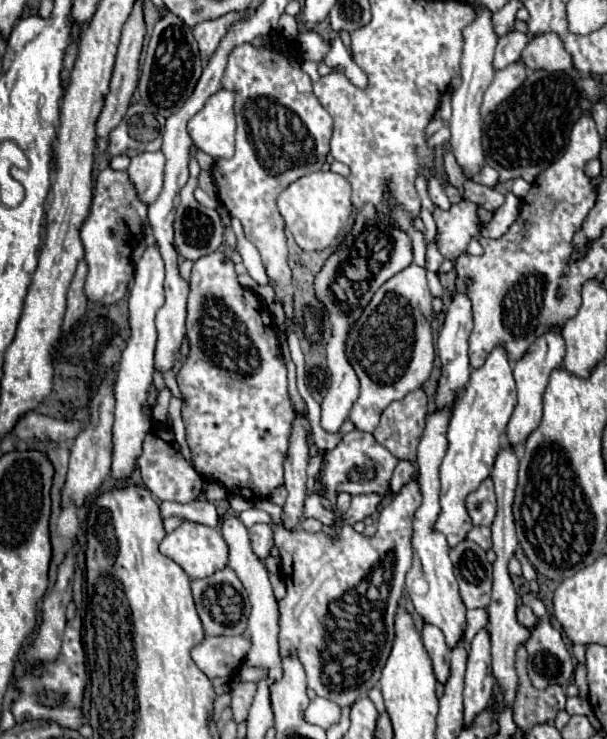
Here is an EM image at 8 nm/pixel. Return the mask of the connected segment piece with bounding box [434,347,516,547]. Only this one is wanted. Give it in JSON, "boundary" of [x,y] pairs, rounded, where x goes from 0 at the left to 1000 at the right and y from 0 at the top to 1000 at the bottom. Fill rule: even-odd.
{"boundary":[[[817,470],[791,499],[781,499],[761,537],[755,537],[741,575],[738,575],[738,610],[725,629],[725,697],[715,708],[715,719],[725,719],[741,740],[761,735],[771,719],[781,713],[768,691],[768,670],[784,664],[791,654],[807,643],[811,627],[824,613],[837,567],[850,551],[850,524],[843,513],[843,497],[827,470]]]}

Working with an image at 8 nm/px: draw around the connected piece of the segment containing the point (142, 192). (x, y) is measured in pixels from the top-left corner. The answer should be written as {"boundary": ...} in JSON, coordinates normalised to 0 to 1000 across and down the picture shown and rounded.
{"boundary":[[[267,204],[227,207],[211,226],[211,237],[224,250],[224,258],[234,267],[234,272],[247,277],[267,256],[267,240],[270,240]]]}

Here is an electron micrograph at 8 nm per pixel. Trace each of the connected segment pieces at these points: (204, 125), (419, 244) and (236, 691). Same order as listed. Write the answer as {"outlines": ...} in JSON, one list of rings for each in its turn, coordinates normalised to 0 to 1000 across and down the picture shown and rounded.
{"outlines":[[[[362,120],[310,166],[310,180],[320,196],[353,215],[379,215],[386,210],[389,164],[382,145],[386,129]]],[[[682,310],[682,313],[675,315],[675,321],[679,321],[680,353],[689,360],[702,364],[702,329],[699,329],[699,315],[689,313],[689,310]]],[[[392,924],[382,932],[382,962],[386,962],[386,978],[405,976],[409,957],[415,954],[415,940],[422,938],[422,924]]]]}

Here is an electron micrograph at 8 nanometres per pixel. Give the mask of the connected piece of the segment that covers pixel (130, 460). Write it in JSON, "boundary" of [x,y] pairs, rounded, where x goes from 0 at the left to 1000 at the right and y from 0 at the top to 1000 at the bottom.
{"boundary":[[[244,302],[237,304],[237,329],[244,332],[241,342],[234,350],[224,356],[224,369],[221,369],[221,386],[214,391],[214,405],[211,405],[211,437],[214,437],[214,459],[201,475],[198,497],[194,497],[194,513],[188,521],[188,535],[191,535],[191,553],[188,553],[188,616],[185,616],[185,645],[191,648],[211,648],[224,618],[231,616],[231,605],[237,597],[237,589],[244,578],[250,575],[247,564],[234,559],[234,545],[244,535],[244,524],[250,518],[250,505],[254,505],[254,472],[257,472],[257,440],[254,429],[257,421],[270,410],[270,353],[264,350],[264,342],[250,334],[250,313]]]}

